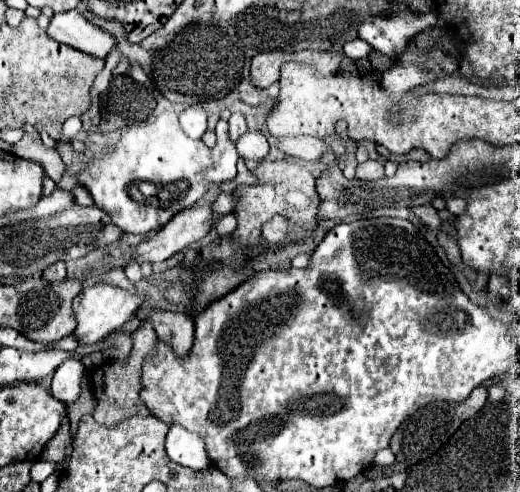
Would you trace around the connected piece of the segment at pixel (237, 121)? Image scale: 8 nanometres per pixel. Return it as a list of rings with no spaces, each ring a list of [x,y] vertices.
[[[239,112],[231,114],[231,118],[229,118],[229,138],[235,142],[235,140],[237,140],[241,134],[245,134],[245,132],[247,132],[245,116],[239,114]]]

